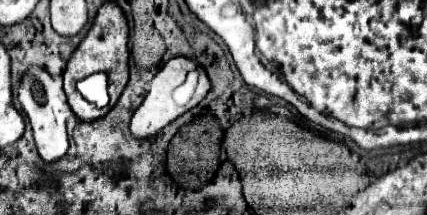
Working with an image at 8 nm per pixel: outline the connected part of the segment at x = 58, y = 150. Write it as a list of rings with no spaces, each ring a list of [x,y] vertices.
[[[30,67],[26,71],[26,75],[22,77],[22,85],[18,89],[18,99],[20,99],[24,113],[30,119],[38,155],[44,159],[44,163],[54,163],[54,161],[62,159],[70,145],[68,135],[66,135],[66,117],[70,115],[70,109],[68,109],[62,89],[56,87],[54,79],[48,75],[48,71],[44,67]]]

